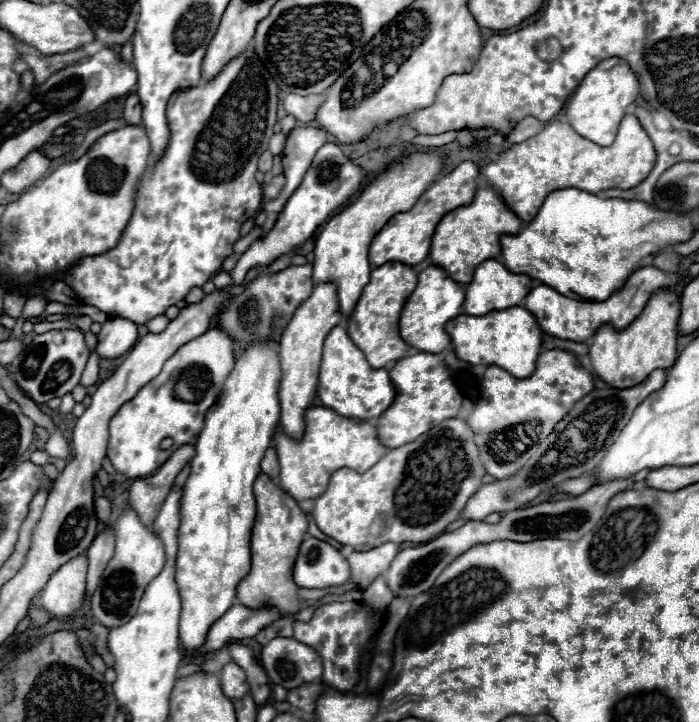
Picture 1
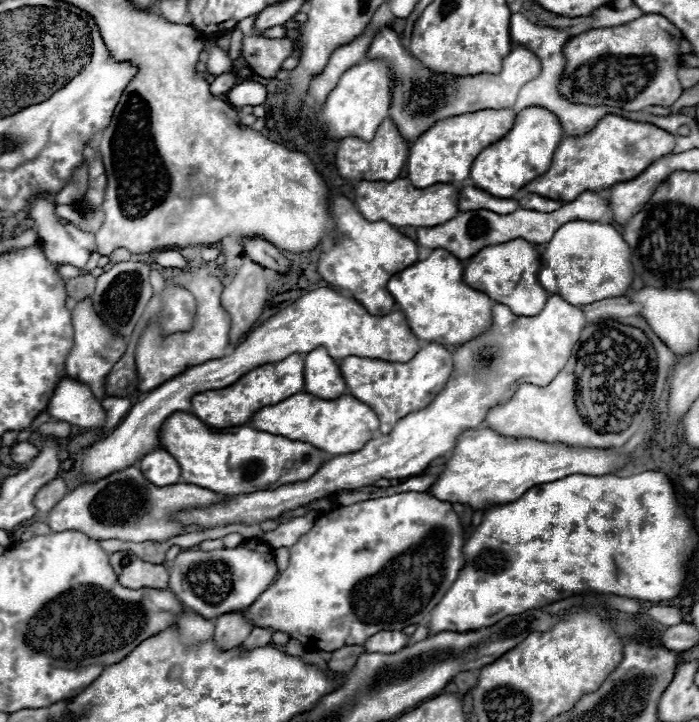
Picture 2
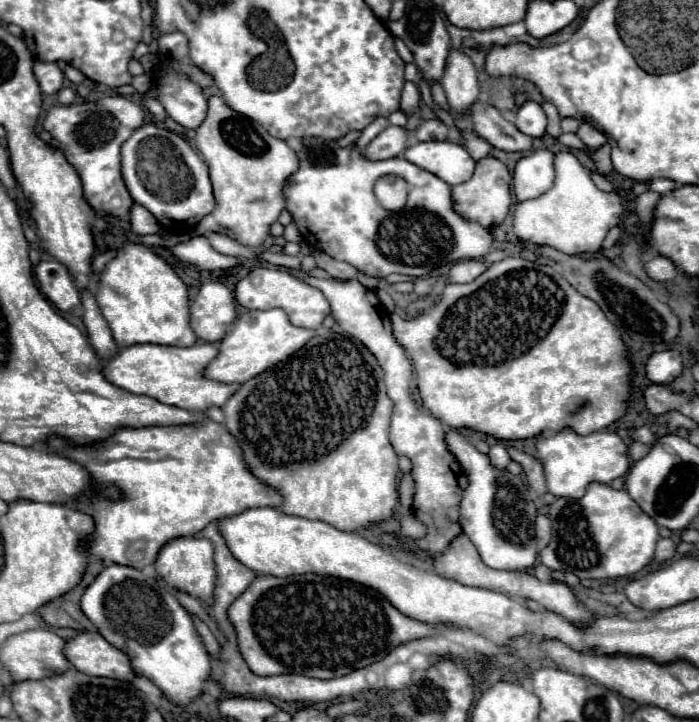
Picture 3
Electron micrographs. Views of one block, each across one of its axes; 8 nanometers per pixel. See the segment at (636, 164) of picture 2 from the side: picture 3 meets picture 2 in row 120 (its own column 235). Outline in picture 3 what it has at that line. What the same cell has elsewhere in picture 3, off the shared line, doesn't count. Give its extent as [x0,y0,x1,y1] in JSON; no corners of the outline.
[228,574,444,680]

